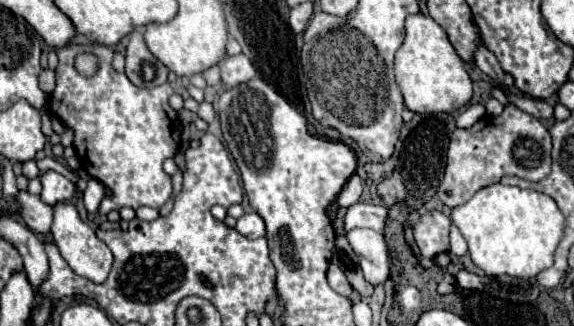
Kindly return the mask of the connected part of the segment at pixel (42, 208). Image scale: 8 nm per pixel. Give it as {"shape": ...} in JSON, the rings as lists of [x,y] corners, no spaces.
{"shape":[[[20,192],[16,198],[18,206],[20,206],[20,216],[24,220],[24,224],[38,234],[48,234],[50,226],[52,226],[52,206],[44,204],[40,200],[40,196],[32,196],[28,192]]]}

